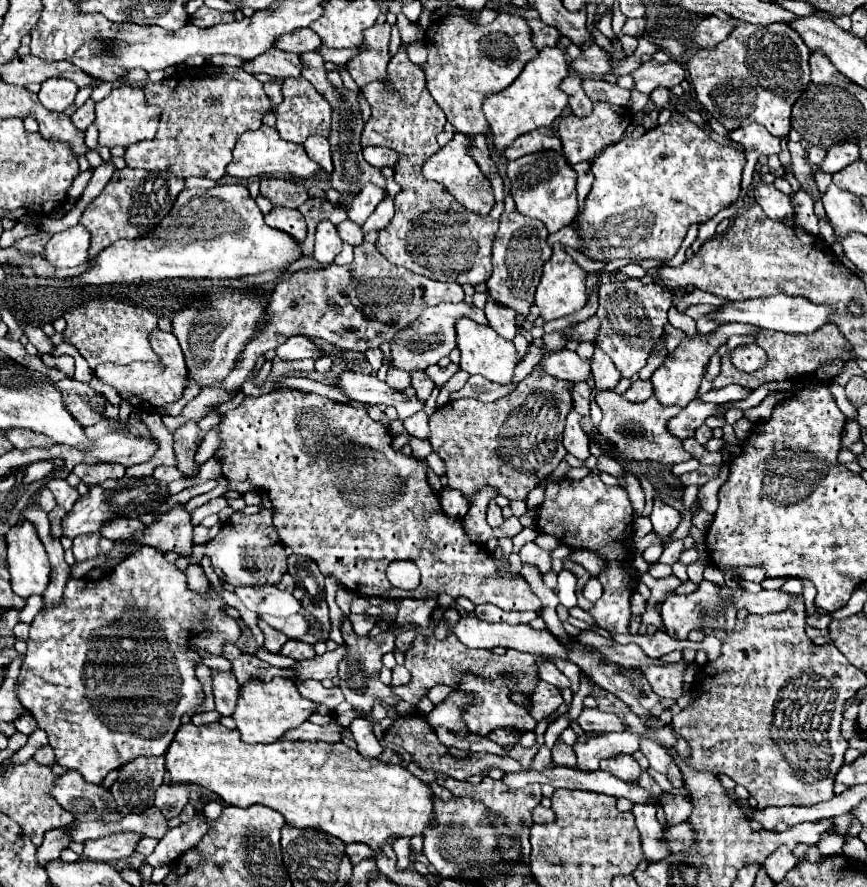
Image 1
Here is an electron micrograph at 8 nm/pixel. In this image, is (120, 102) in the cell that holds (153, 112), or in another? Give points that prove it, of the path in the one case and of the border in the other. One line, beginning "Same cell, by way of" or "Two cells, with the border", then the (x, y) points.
Same cell, by way of (139, 118)

